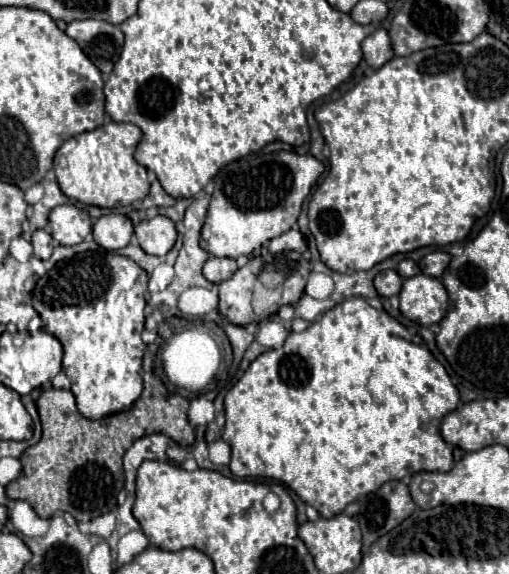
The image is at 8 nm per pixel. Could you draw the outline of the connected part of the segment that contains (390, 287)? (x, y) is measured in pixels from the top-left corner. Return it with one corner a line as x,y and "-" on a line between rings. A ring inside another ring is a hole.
383,270
375,276
375,288
385,298
389,298
393,294
399,294
401,284
403,284
403,280
395,270

